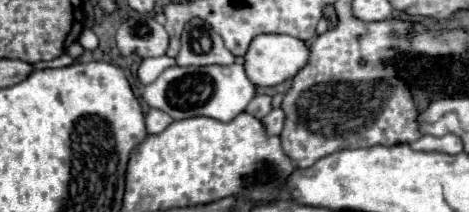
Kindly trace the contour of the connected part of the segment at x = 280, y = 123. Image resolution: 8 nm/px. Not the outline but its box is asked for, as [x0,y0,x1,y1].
[262,109,284,135]

